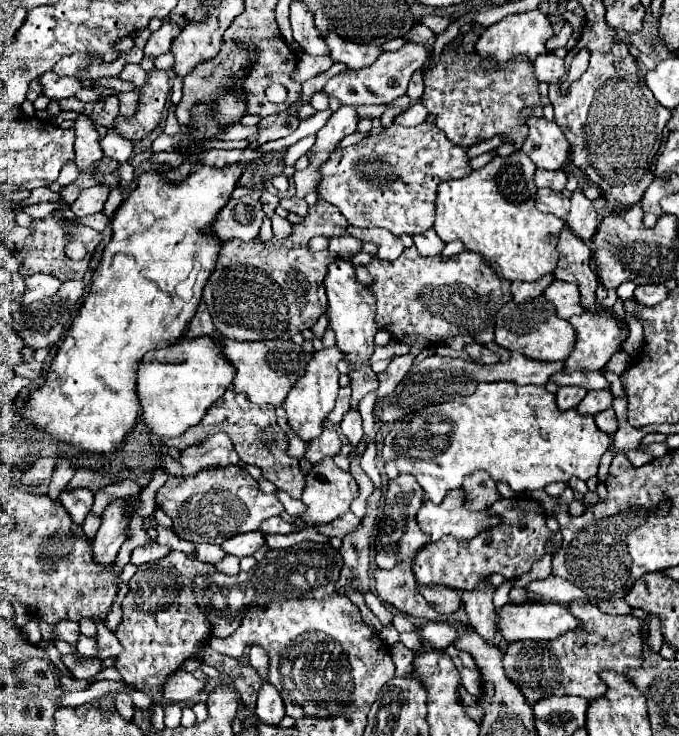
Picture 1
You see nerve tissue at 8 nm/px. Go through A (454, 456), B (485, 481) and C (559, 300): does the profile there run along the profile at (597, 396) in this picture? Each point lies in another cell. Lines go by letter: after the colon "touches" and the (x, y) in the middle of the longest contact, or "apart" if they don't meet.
A: touches (582, 413)
B: apart
C: apart

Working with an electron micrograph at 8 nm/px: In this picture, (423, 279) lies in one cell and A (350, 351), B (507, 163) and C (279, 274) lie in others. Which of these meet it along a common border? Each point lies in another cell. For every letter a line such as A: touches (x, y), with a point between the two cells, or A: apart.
A: touches (375, 306)
B: touches (493, 269)
C: touches (391, 260)

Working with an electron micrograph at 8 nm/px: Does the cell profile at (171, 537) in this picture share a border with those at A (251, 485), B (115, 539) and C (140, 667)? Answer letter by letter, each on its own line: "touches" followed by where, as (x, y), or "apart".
A: touches (183, 538)
B: apart
C: touches (185, 554)

